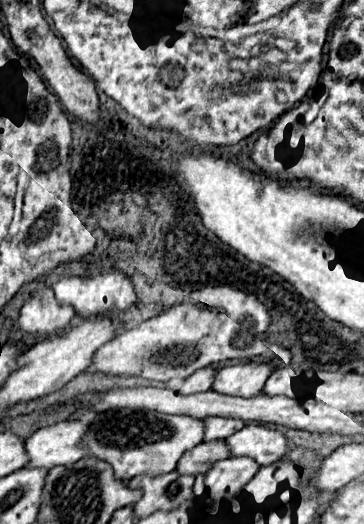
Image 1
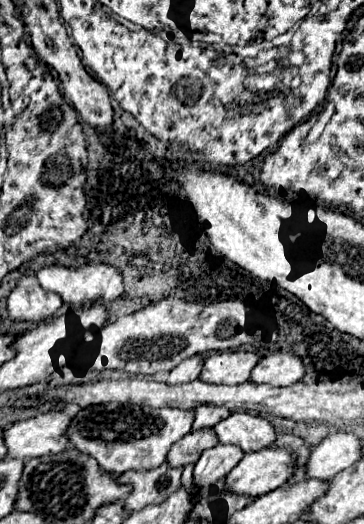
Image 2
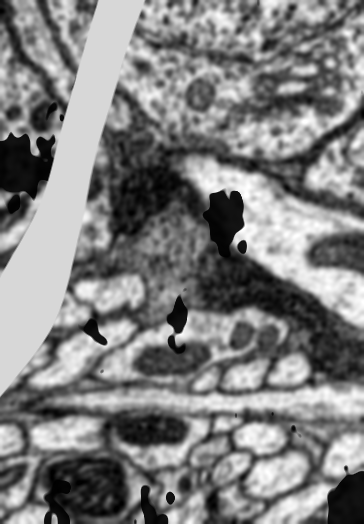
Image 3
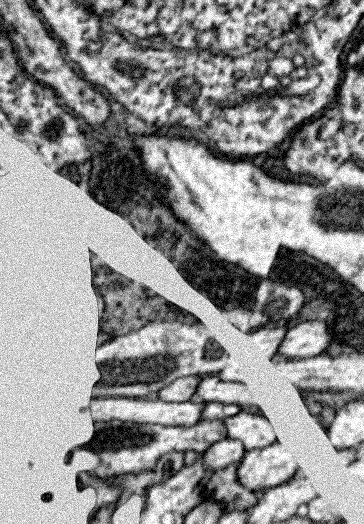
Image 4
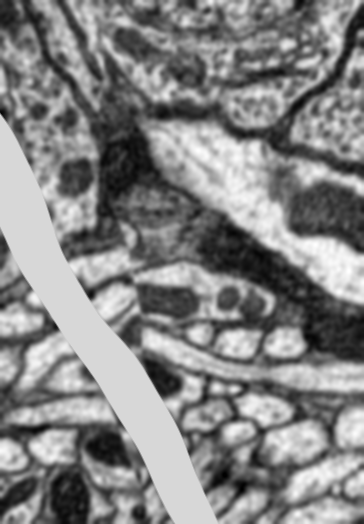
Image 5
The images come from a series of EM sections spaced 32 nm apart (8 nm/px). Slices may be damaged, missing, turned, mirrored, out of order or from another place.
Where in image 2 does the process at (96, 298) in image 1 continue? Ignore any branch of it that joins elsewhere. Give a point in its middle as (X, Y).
(99, 282)

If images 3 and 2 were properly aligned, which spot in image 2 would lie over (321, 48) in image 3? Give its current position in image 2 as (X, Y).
(290, 44)

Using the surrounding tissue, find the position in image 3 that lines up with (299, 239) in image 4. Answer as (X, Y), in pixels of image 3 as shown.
(286, 272)

